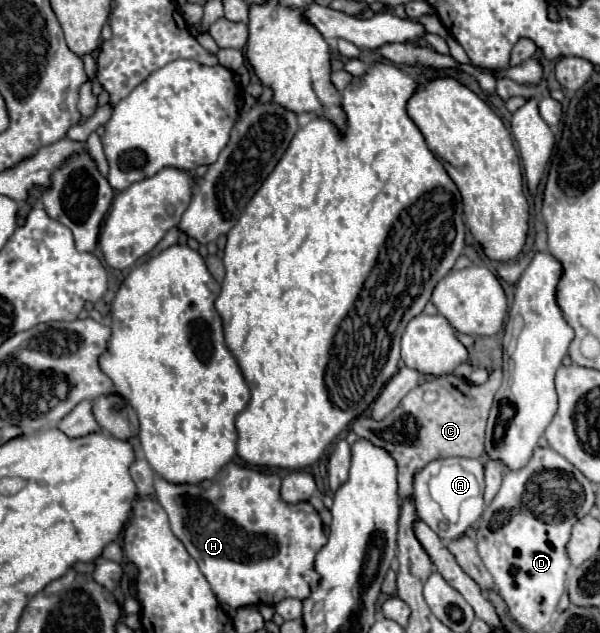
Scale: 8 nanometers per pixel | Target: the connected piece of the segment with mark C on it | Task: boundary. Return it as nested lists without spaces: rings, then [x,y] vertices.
[[[493,370],[485,384],[469,384],[461,376],[443,376],[427,380],[415,386],[397,410],[393,410],[385,420],[375,422],[369,416],[361,416],[353,422],[353,432],[369,440],[371,444],[385,448],[397,462],[397,484],[399,498],[407,500],[413,494],[413,476],[417,470],[433,460],[461,456],[461,458],[481,458],[483,454],[483,426],[485,414],[491,410],[493,394],[499,388],[501,370]]]

